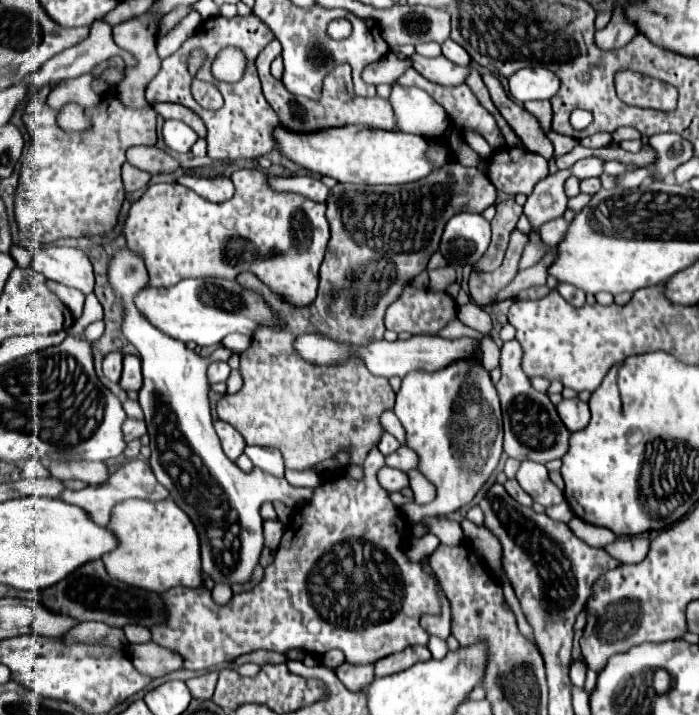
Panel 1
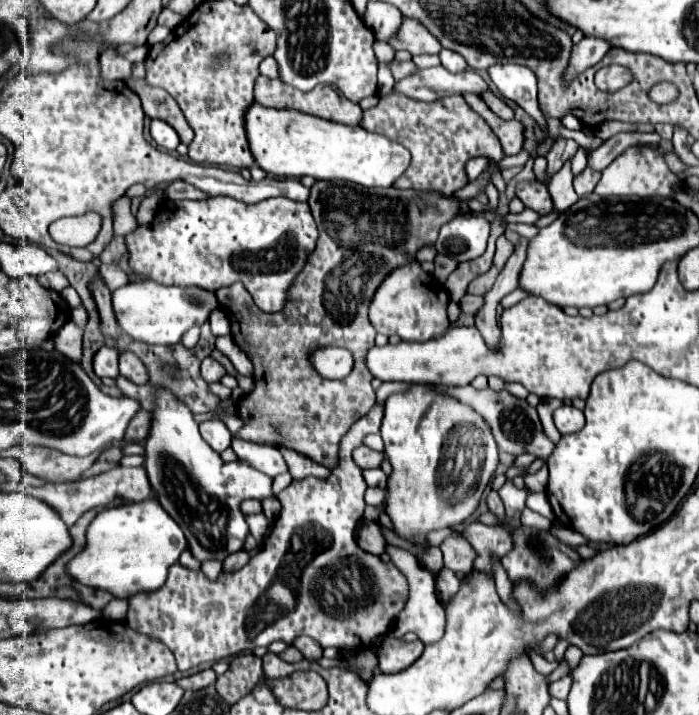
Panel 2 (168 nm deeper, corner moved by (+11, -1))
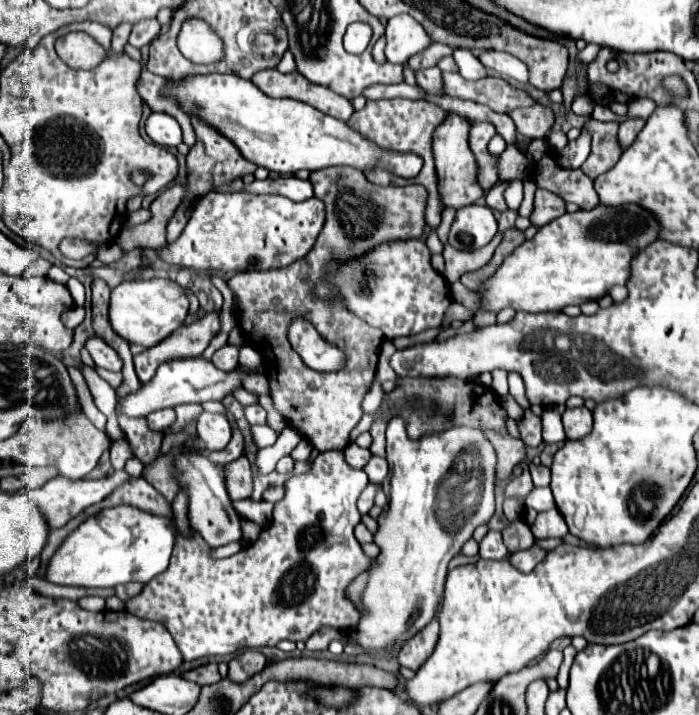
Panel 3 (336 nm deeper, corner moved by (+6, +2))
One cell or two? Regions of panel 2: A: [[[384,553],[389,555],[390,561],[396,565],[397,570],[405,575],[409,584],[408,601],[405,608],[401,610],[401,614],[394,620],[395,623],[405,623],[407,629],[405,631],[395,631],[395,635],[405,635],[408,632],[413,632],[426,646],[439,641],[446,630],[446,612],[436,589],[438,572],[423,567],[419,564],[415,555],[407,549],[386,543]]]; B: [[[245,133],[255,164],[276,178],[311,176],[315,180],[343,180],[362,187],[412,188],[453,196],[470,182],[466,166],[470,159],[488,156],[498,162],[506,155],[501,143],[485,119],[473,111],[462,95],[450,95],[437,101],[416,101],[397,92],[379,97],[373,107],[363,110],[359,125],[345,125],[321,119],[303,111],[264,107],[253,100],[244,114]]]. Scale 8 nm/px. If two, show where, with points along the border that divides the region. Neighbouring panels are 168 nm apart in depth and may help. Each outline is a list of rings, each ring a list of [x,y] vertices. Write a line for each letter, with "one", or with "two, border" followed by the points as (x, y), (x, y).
A: one
B: two, border (358, 125), (400, 142), (409, 151), (410, 163), (392, 186)

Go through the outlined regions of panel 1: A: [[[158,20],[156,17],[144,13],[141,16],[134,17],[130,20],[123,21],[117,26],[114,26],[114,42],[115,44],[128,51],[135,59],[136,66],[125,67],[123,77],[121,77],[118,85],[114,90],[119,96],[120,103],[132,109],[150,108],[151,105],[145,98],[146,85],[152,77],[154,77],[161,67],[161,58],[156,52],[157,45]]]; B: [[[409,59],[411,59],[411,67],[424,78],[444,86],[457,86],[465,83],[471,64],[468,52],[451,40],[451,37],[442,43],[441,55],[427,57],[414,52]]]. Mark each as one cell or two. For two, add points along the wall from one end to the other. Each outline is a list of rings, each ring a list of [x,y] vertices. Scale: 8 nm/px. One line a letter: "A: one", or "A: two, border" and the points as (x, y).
A: one
B: two, border (441, 55), (457, 65), (468, 67)

